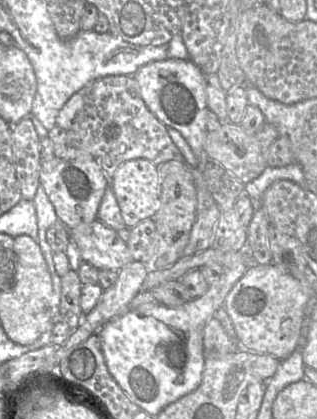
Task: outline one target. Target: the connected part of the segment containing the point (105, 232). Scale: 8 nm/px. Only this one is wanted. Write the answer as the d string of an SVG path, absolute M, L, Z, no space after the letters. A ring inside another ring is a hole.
M98 218L72 229L70 240L77 246L82 261L98 270L120 270L134 261L127 243L118 232Z

